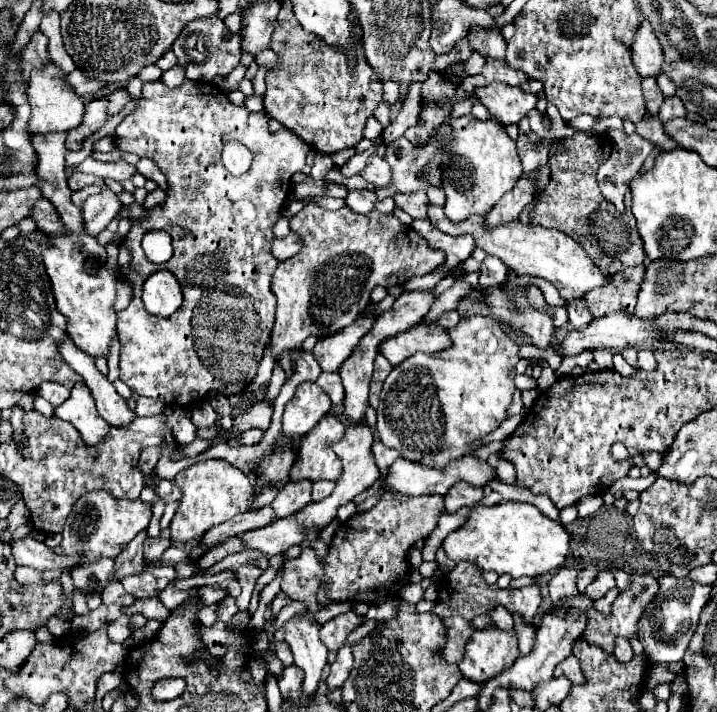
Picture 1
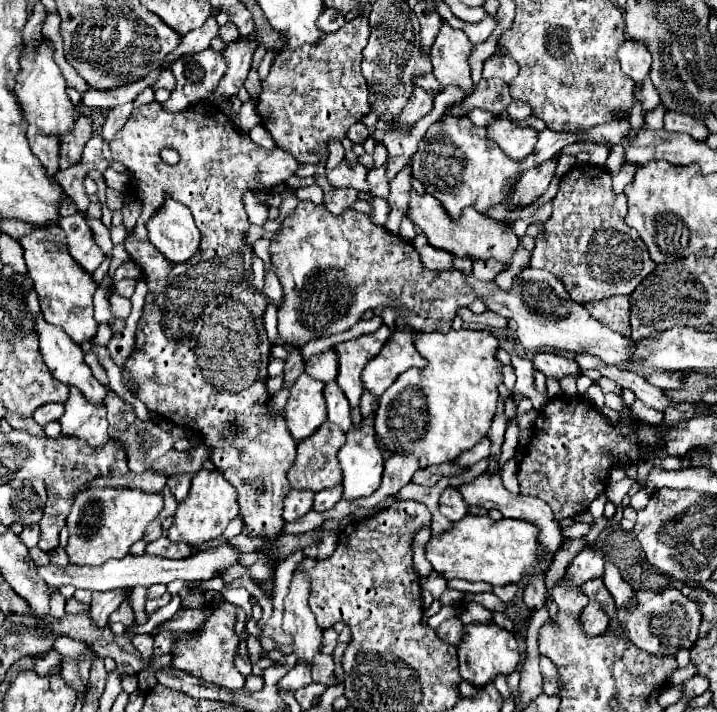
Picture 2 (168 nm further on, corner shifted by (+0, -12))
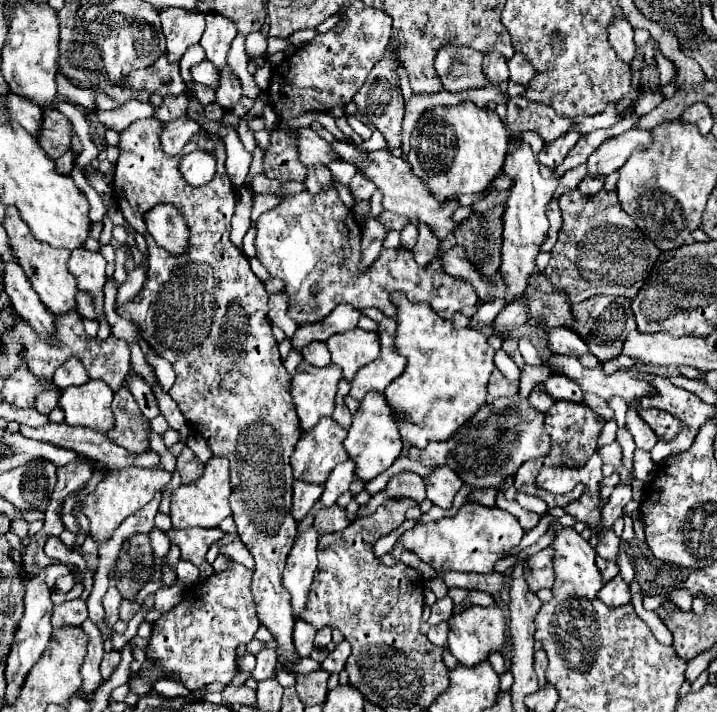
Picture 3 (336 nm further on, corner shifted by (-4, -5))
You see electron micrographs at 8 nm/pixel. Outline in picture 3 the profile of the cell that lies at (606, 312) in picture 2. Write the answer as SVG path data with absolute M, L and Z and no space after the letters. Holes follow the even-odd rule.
M604 295L592 297L592 299L586 299L578 305L572 305L572 313L576 313L576 325L572 325L572 331L576 331L586 341L588 351L600 363L616 359L622 353L624 337L636 329L630 301L626 297L604 297Z

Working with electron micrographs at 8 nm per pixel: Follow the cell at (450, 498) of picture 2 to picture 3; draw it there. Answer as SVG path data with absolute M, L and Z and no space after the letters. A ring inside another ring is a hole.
M436 467L428 477L424 477L424 483L426 499L442 509L452 507L452 499L462 487L462 481L450 467Z

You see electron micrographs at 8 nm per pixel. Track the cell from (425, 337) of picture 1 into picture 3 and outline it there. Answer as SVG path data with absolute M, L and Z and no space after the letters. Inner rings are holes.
M360 309L360 313L378 323L378 335L380 335L382 351L376 357L376 361L372 361L366 367L362 367L360 373L356 373L356 377L352 379L350 397L358 399L358 401L362 401L362 397L368 391L382 393L386 389L386 385L390 385L406 367L406 359L400 357L396 353L396 349L394 349L396 319L386 317L378 309Z

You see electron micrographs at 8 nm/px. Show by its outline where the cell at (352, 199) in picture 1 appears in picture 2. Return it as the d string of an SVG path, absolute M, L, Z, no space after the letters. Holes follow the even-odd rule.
M348 188L348 190L334 190L334 192L326 194L324 202L326 202L328 212L332 212L334 216L340 216L346 208L352 208L360 200L358 194L360 192L356 192L352 188Z

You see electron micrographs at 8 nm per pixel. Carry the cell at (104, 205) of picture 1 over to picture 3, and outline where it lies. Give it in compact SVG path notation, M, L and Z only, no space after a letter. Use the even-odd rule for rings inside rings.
M84 247L74 249L68 259L68 269L76 277L78 289L86 291L94 299L96 319L104 315L104 283L106 283L106 259L100 253L92 253Z

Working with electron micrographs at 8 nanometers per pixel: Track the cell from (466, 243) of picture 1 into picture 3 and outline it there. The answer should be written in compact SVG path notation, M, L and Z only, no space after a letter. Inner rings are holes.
M420 225L418 227L418 241L416 245L412 247L412 255L416 259L418 265L428 265L432 259L436 259L436 253L438 253L438 241L434 237L434 233L426 227L426 225Z

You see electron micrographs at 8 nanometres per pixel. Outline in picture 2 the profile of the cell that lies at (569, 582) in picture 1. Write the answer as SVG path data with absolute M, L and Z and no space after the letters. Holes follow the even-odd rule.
M590 546L584 548L566 570L566 580L570 580L574 586L582 586L586 580L594 580L602 576L604 576L604 556L602 552Z

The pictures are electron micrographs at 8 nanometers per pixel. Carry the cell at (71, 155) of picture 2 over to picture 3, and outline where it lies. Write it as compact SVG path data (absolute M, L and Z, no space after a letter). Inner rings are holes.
M44 107L44 125L38 133L38 141L48 157L58 159L70 149L70 131L72 125L58 109Z

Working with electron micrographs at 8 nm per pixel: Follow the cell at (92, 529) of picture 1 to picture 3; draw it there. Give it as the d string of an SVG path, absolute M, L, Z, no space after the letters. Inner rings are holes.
M156 465L156 469L106 469L104 479L96 485L92 493L84 497L82 511L90 521L90 533L96 543L104 543L112 537L112 531L132 513L142 509L160 487L166 487L170 483L170 475L166 469Z

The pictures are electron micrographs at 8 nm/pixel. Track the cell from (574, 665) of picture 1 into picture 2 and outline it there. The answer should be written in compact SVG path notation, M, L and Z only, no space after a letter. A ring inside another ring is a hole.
M542 656L540 658L540 670L542 670L542 676L544 676L544 692L550 694L550 696L558 694L562 684L560 684L560 674L556 672L556 664L552 666L552 660Z

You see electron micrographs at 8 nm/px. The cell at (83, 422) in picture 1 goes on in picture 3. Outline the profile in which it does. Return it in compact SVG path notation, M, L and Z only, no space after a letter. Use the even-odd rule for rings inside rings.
M88 381L78 387L68 387L60 393L58 405L66 413L68 425L80 425L96 431L110 431L114 417L110 411L112 389L104 381Z

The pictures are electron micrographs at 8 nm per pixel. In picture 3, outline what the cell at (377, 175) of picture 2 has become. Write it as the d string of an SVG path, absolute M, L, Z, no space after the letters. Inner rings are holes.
M356 173L352 179L350 179L350 193L356 201L364 201L364 199L370 199L370 195L376 191L376 185L372 185L362 173Z

